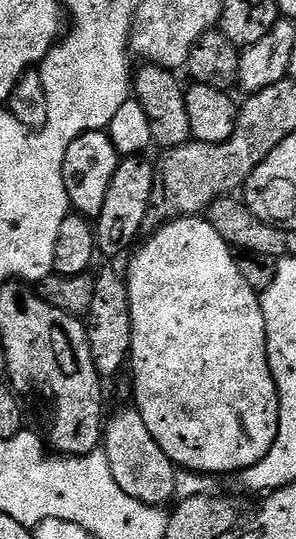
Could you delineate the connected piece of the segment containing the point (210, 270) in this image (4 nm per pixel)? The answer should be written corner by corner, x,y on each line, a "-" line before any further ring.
203,216
180,217
176,221
169,221
155,230
151,236
144,246
141,244
131,254
132,262
128,265
128,273
126,272
132,320
130,370
132,369
132,393
136,396
134,407
142,415
142,423
146,423
146,431
154,435
154,443
162,447
162,451
172,460
173,465
189,473
239,474
257,465
268,454
270,447
274,447
274,439
278,435
280,400
268,362
266,319
260,306
260,297
252,290
250,283
242,279
242,271
238,271
236,262
237,254
232,246
224,242
222,235
218,235
218,231
214,231
214,227
210,227
210,223

